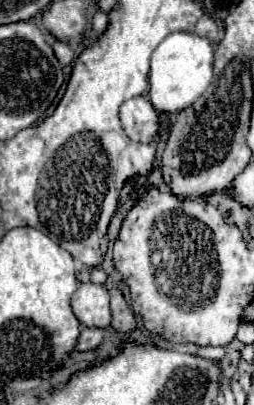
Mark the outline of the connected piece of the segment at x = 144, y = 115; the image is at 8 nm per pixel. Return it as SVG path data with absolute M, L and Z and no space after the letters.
M143 95L125 101L119 109L119 119L123 123L125 133L129 135L129 139L141 141L141 143L147 143L155 137L159 129L157 115L159 113L153 109L149 99Z

